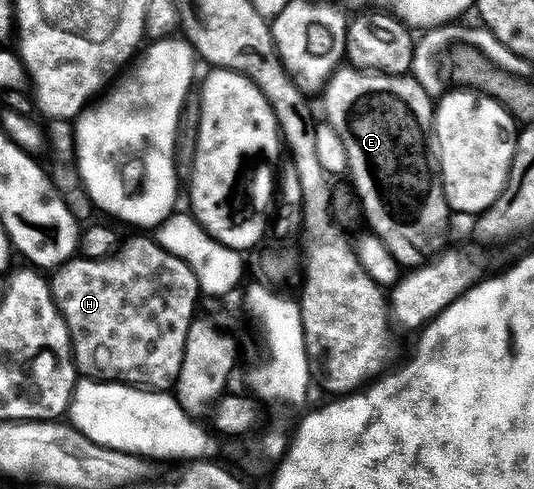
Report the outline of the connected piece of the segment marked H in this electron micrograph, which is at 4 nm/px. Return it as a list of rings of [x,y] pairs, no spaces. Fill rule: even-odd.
[[[153,238],[134,239],[131,243],[123,242],[120,247],[120,252],[109,259],[75,257],[62,268],[55,270],[53,275],[49,280],[50,291],[54,294],[58,311],[62,314],[62,318],[65,319],[70,330],[68,339],[72,344],[72,358],[77,370],[85,378],[97,379],[100,383],[129,383],[132,387],[140,387],[148,391],[164,391],[170,393],[177,388],[180,371],[184,365],[184,349],[188,341],[188,333],[192,329],[196,316],[199,314],[198,299],[200,300],[200,290],[198,288],[196,274],[193,273],[188,264],[182,261],[180,257],[166,252]]]

